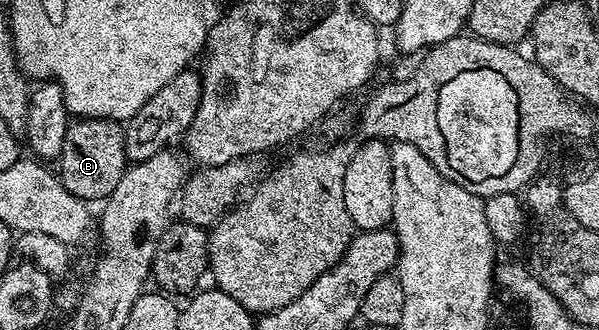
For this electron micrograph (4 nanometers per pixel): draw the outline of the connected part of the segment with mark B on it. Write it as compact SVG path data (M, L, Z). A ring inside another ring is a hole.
M98 117L70 120L63 135L63 151L59 164L61 182L71 195L86 203L107 199L111 191L119 187L119 179L127 168L124 128L118 122Z

